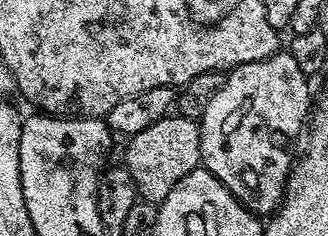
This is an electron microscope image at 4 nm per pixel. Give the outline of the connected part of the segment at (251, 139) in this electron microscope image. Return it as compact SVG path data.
M278 51L267 59L255 63L236 65L224 74L219 91L207 103L207 111L199 119L201 127L201 165L223 183L228 189L258 215L272 215L281 206L285 197L285 184L289 182L290 172L295 164L293 144L297 136L302 136L311 116L311 97L309 101L310 78L299 71L295 59L288 51Z

